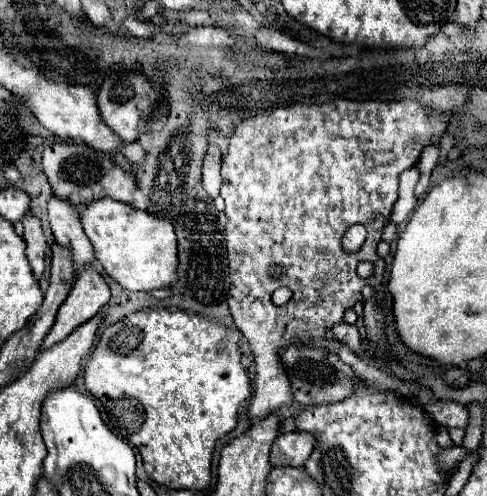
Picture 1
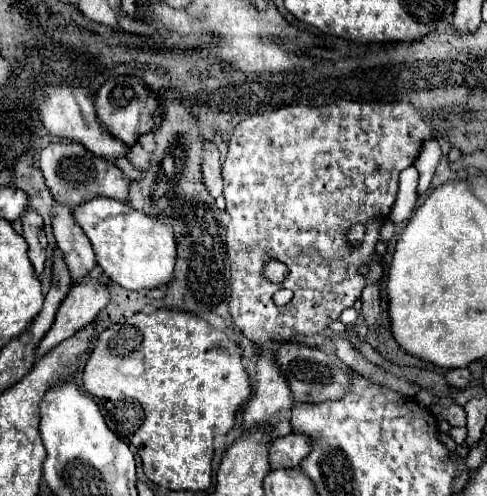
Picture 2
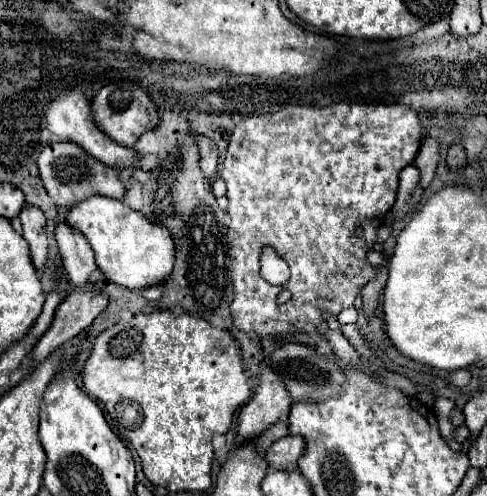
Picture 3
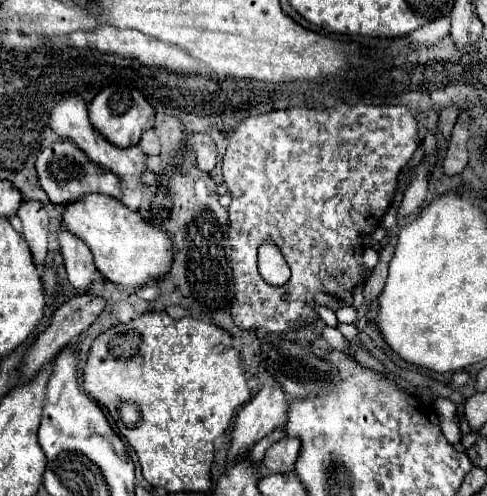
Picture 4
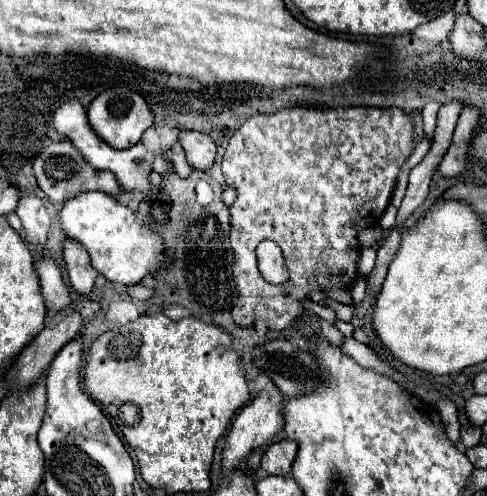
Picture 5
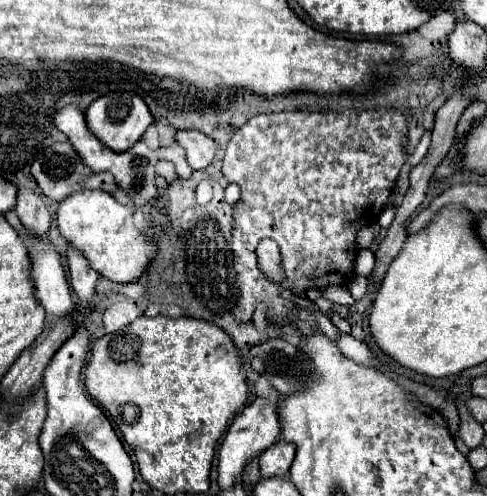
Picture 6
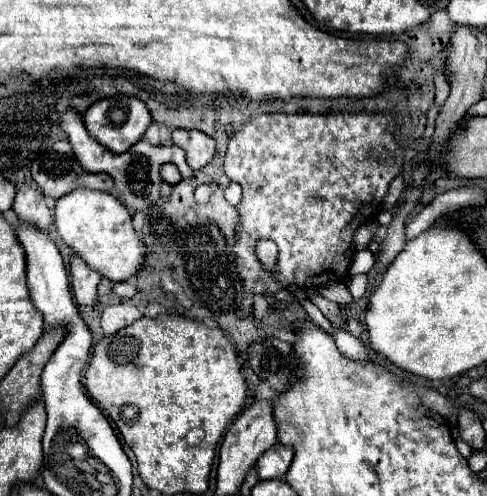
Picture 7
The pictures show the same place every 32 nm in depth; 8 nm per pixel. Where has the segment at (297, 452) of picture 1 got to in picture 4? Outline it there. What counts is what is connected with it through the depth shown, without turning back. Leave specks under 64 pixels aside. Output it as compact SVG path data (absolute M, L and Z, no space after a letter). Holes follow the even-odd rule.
M284 436L280 442L272 444L266 450L266 456L262 462L270 472L292 472L298 452L300 452L300 440Z

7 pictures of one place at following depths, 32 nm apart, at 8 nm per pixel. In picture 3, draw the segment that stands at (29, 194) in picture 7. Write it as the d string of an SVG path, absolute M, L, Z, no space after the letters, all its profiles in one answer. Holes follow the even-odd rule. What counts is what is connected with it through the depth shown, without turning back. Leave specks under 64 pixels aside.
M26 206L20 212L20 220L24 226L22 236L26 238L26 242L30 244L30 258L32 264L38 272L42 272L44 262L46 262L46 248L48 248L48 240L46 240L46 218L38 208Z

